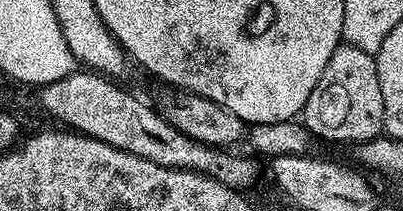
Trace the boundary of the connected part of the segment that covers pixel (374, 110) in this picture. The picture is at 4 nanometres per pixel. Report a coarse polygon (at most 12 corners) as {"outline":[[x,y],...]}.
{"outline":[[339,45],[300,120],[315,138],[383,132],[374,54]]}

